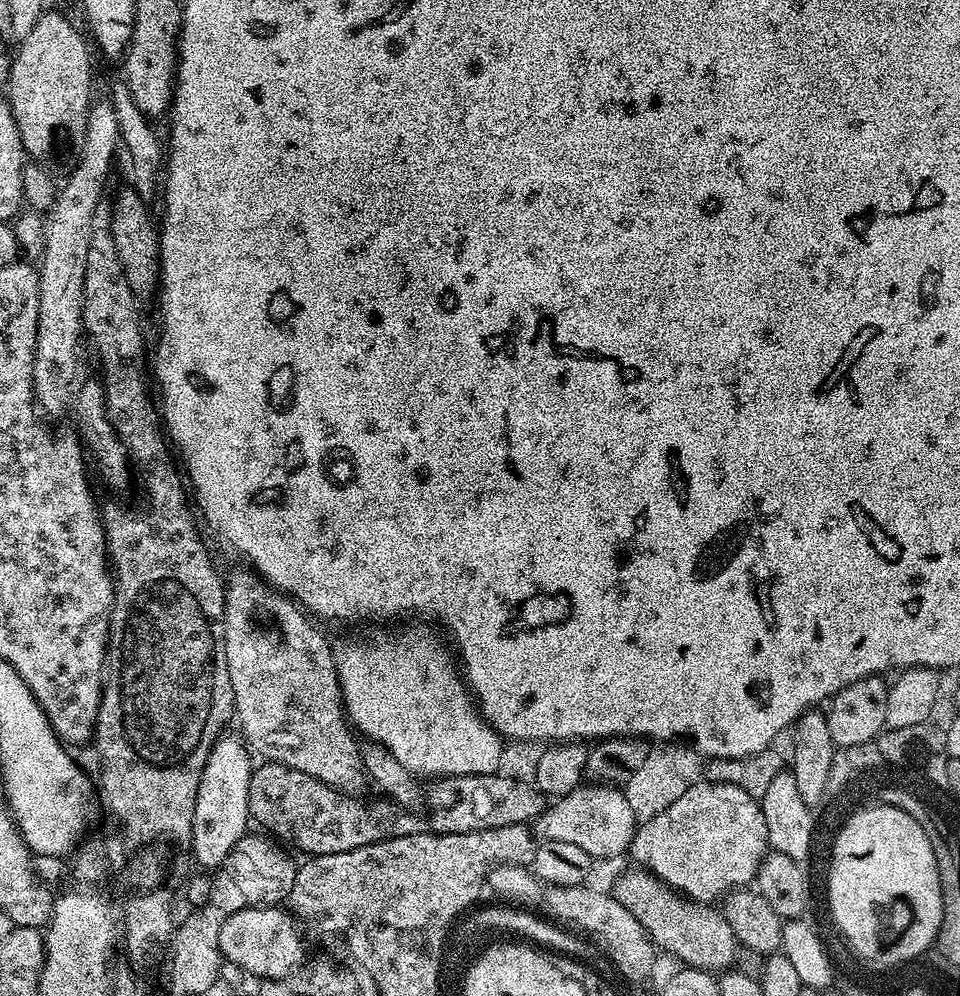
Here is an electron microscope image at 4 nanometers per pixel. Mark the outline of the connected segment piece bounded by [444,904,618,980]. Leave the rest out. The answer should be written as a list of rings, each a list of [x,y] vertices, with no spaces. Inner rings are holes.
[[[483,904],[471,909],[453,925],[448,949],[445,951],[445,967],[448,969],[448,967],[458,968],[461,966],[462,968],[469,961],[471,954],[477,951],[488,939],[497,937],[494,936],[496,934],[516,934],[518,936],[515,937],[530,941],[545,949],[550,948],[549,951],[555,952],[554,950],[556,950],[562,954],[578,958],[602,978],[612,980],[617,977],[618,973],[613,966],[613,961],[601,951],[596,942],[560,927],[545,917],[542,919],[536,915],[538,914],[533,911],[511,905]]]

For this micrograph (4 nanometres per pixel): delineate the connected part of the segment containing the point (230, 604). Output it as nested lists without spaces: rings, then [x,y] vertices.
[[[247,571],[226,576],[224,590],[226,664],[234,690],[234,720],[240,723],[239,735],[249,749],[257,757],[264,756],[260,758],[265,761],[310,774],[345,794],[363,793],[366,773],[362,748],[352,737],[353,729],[344,711],[333,645],[328,645],[327,638],[311,624],[313,621],[297,601],[273,588],[255,571]]]

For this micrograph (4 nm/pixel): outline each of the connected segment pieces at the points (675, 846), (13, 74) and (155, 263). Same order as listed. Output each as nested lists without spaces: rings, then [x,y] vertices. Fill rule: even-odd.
[[[701,782],[690,786],[666,810],[637,827],[630,856],[637,860],[635,863],[641,869],[647,869],[673,891],[689,900],[712,906],[717,903],[716,899],[719,901],[733,890],[751,885],[756,879],[760,863],[769,851],[768,831],[757,797],[746,794],[746,790],[742,790],[737,784]]]
[[[45,11],[38,18],[34,30],[30,30],[30,34],[26,34],[26,38],[19,41],[20,49],[17,52],[15,49],[11,57],[11,68],[6,83],[6,90],[8,90],[6,99],[12,105],[14,122],[20,131],[20,141],[25,153],[37,164],[45,166],[67,164],[68,166],[80,155],[87,126],[88,109],[94,100],[92,56],[88,53],[89,41],[85,33],[81,32],[62,13]]]
[[[123,187],[110,206],[111,237],[118,249],[118,262],[126,274],[133,297],[143,302],[157,295],[160,286],[160,241],[154,220],[148,212],[145,199],[133,187]]]

